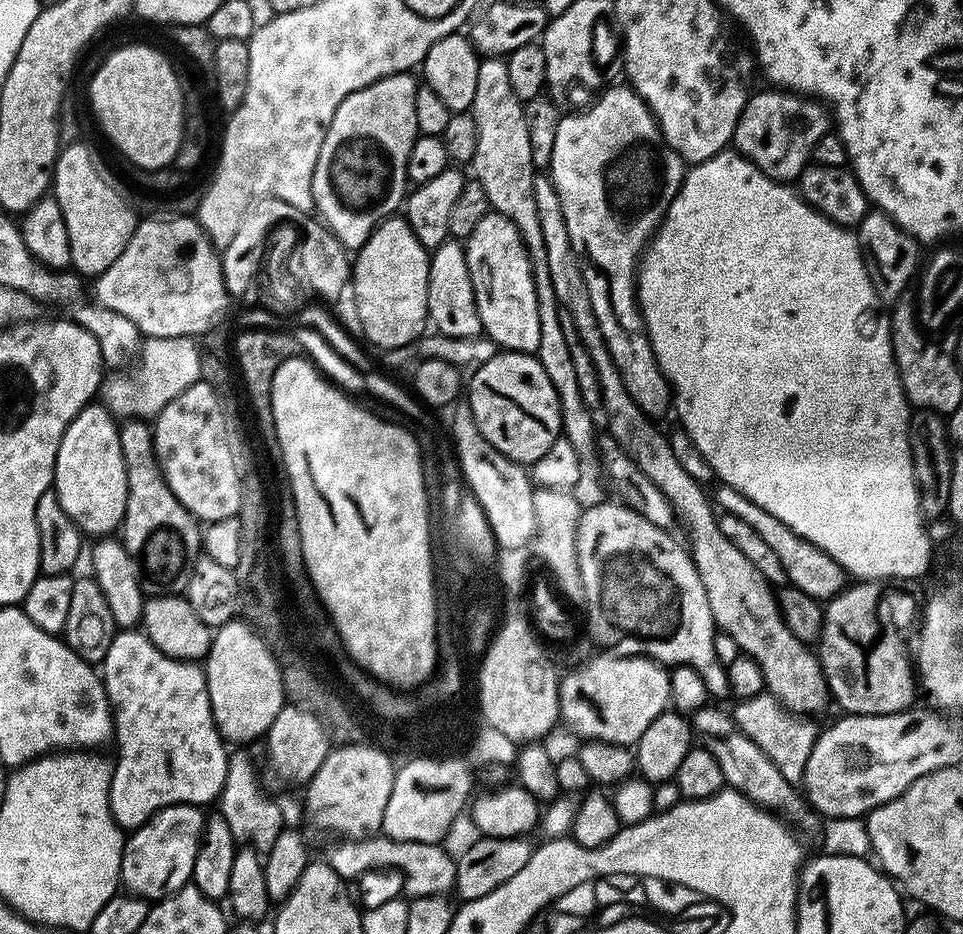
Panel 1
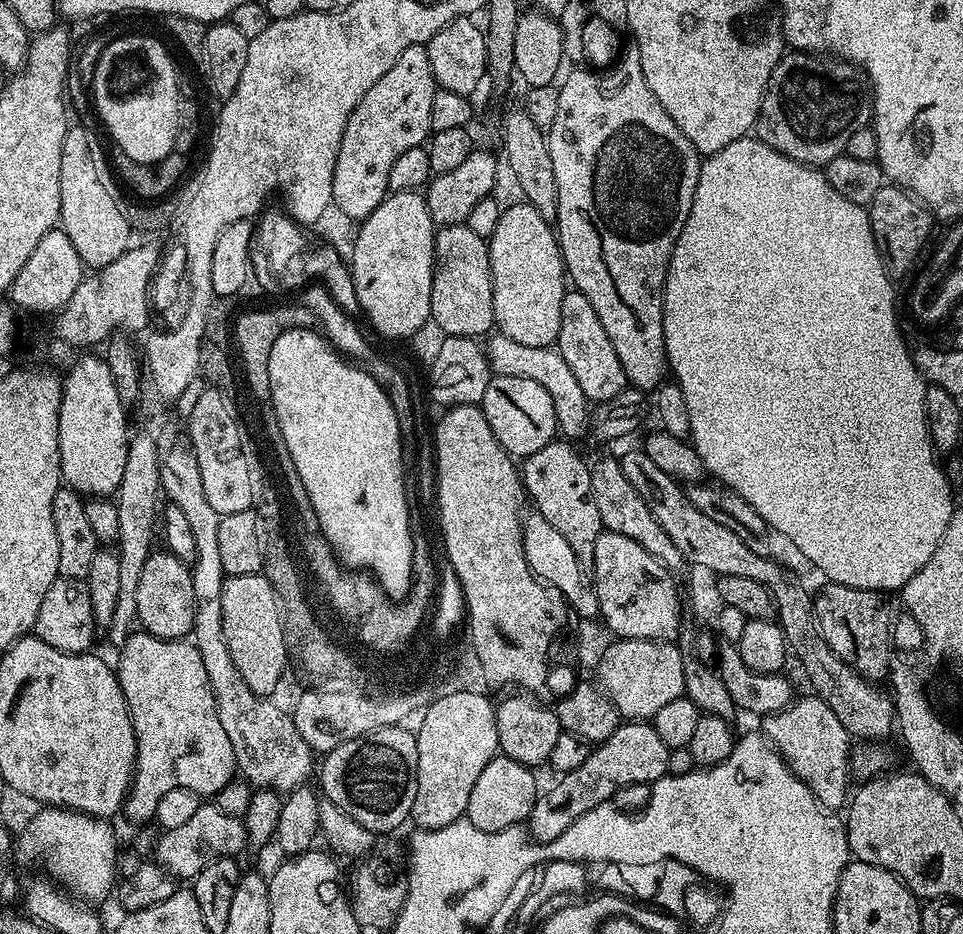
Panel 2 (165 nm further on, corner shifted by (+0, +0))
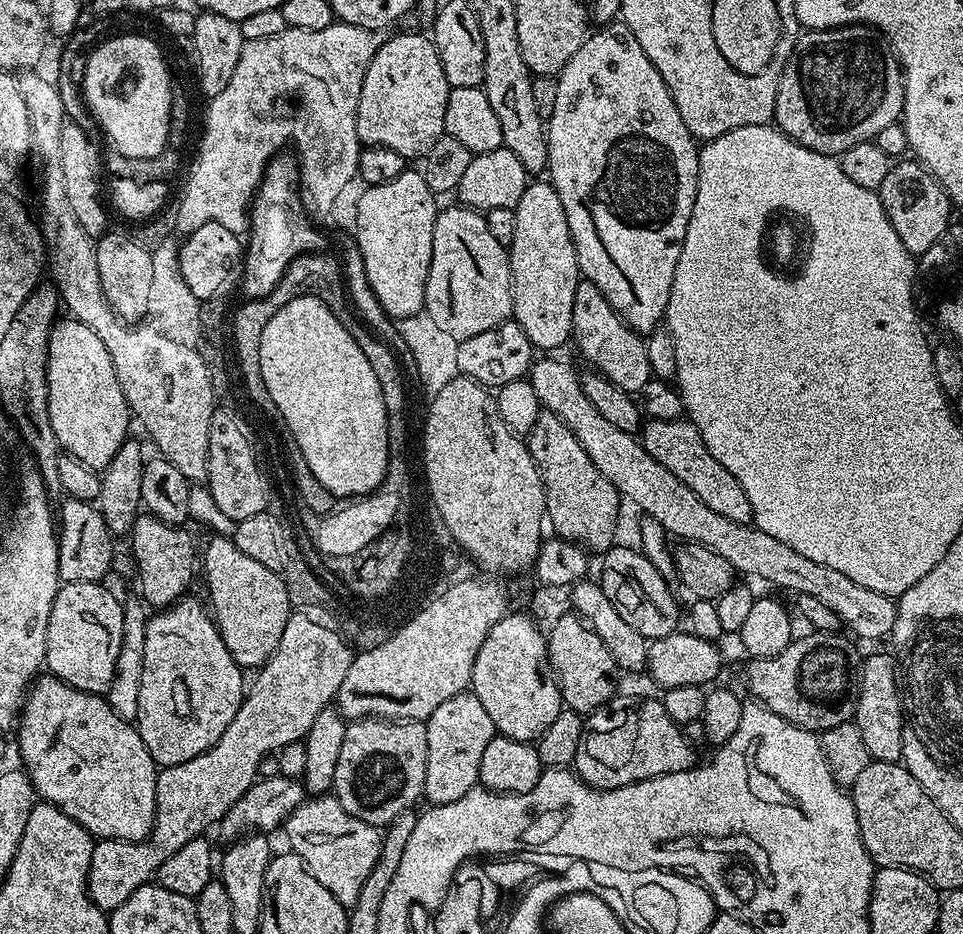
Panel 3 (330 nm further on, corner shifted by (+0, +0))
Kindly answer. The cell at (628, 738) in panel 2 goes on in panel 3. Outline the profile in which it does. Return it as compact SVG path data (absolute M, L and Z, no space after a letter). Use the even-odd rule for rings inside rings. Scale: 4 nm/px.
M617 694L597 712L587 713L584 737L578 742L574 771L592 788L621 788L693 767L685 729L666 714L663 699Z

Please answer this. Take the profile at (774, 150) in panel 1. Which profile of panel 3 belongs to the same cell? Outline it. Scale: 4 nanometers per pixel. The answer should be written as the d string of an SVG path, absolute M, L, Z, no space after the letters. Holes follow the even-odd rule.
M848 24L844 28L821 28L819 30L808 30L796 37L796 45L792 48L790 58L780 75L778 82L778 94L776 95L776 105L774 106L774 124L780 131L794 142L806 146L820 154L839 157L841 152L850 150L850 146L858 146L858 142L867 140L875 141L878 130L885 126L897 123L901 119L904 110L904 74L900 67L899 60L896 59L895 52L888 42L888 37L867 24Z

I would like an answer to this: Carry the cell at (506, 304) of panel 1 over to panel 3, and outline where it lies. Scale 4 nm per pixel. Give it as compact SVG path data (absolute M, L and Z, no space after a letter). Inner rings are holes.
M533 179L516 203L514 242L507 245L512 271L512 314L526 330L533 349L560 348L572 340L574 290L578 290L580 267L566 222L562 198L552 183Z

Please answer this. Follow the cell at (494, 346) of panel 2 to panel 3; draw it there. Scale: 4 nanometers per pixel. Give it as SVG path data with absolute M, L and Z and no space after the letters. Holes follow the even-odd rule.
M533 359L530 369L530 379L534 386L534 394L538 394L541 405L552 412L578 438L582 450L590 454L590 460L610 482L625 501L633 500L648 518L661 525L669 537L677 541L690 544L701 544L714 554L722 554L726 562L736 569L737 573L748 576L757 576L776 588L785 588L796 596L809 596L818 598L825 606L830 606L834 614L838 614L841 625L853 637L861 636L864 640L880 640L892 636L894 622L896 621L897 601L886 594L878 594L878 590L870 590L866 586L858 586L846 574L833 570L831 566L822 566L822 562L814 562L786 542L778 542L778 538L766 534L763 530L752 524L739 524L730 522L722 514L710 510L686 482L674 478L662 462L654 462L644 448L643 443L633 433L618 430L607 420L600 411L586 398L586 390L582 390L580 381L581 373L575 372L564 360Z

